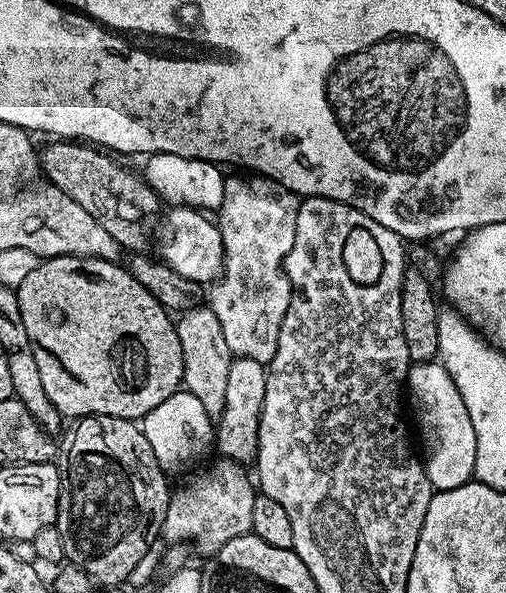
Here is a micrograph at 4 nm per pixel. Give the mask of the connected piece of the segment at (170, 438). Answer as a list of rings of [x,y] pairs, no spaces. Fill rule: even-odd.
[[[184,388],[167,396],[163,404],[151,408],[151,412],[147,412],[143,419],[143,429],[147,444],[151,444],[151,452],[155,452],[155,460],[159,460],[161,469],[166,472],[181,470],[199,461],[215,442],[214,419],[209,417],[198,397]]]

